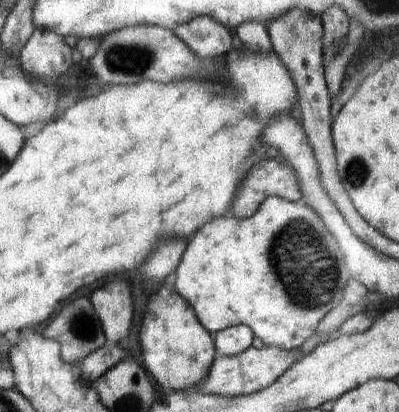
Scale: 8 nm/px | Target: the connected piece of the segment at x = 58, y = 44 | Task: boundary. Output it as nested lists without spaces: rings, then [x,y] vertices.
[[[35,28],[17,55],[25,72],[44,80],[65,77],[72,65],[72,48],[52,30]]]

